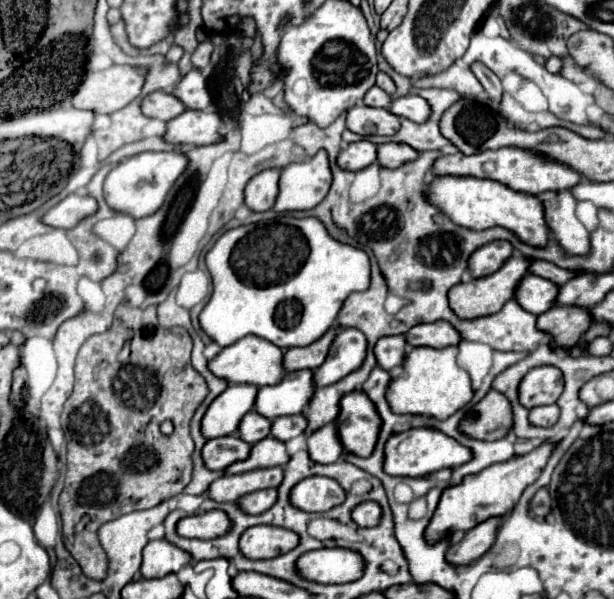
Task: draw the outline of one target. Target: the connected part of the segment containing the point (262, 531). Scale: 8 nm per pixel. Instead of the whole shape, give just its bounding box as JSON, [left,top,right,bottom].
[240,526,298,560]

